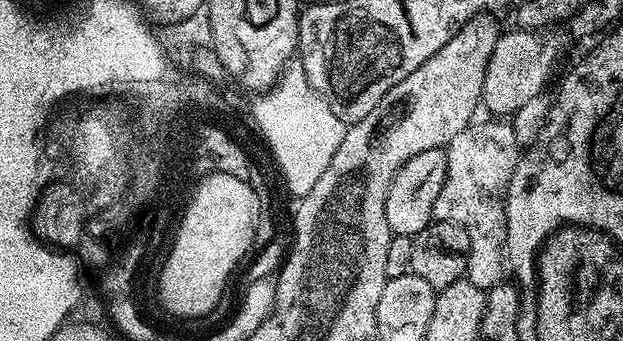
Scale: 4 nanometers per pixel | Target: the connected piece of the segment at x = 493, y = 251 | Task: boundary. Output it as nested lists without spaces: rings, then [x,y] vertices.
[[[508,120],[473,121],[447,146],[448,159],[444,169],[444,182],[434,200],[433,219],[437,222],[453,222],[466,228],[470,236],[468,273],[470,284],[487,292],[503,283],[506,274],[502,270],[504,245],[506,244],[506,208],[504,198],[508,194],[510,176],[522,153],[520,138]]]

